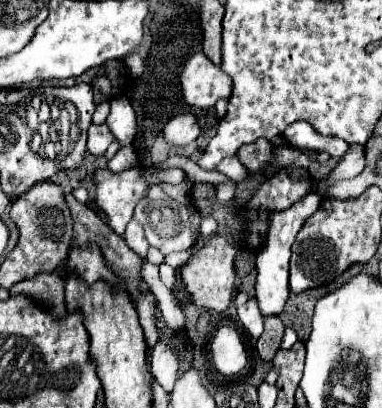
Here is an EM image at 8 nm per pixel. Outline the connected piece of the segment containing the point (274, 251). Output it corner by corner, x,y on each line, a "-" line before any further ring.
310,194
306,198
302,198
300,202
296,202
294,206
290,206
288,210
282,210
282,212
276,212
272,214
270,218
270,224
268,224
268,236
266,236
266,242
262,246
262,250
258,252
256,256
256,302
262,310
262,316
278,316
288,300
288,294
290,294
290,288
288,288
288,260
290,260
290,246
292,246
292,240
296,238
298,230
302,228
304,220
308,216
312,216
312,212
316,212
316,208
320,206
322,198
320,194

